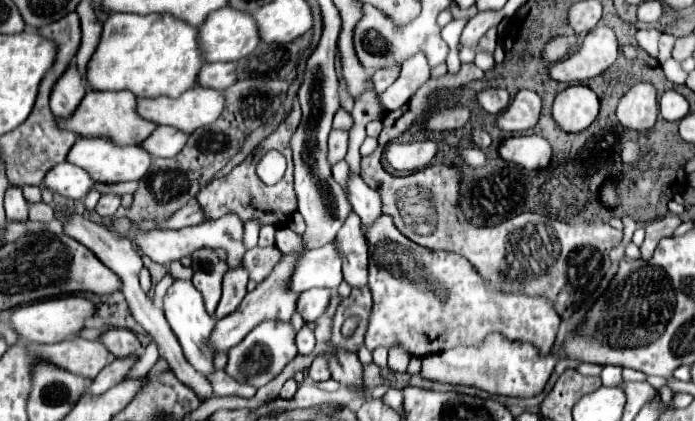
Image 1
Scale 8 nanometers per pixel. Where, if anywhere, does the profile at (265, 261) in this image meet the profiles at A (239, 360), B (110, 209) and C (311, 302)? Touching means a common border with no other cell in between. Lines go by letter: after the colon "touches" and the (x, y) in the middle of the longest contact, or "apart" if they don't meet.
A: apart
B: apart
C: apart

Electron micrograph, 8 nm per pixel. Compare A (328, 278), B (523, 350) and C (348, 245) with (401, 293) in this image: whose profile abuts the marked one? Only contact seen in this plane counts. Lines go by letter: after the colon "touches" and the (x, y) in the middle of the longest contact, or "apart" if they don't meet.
A: apart
B: touches (485, 338)
C: touches (367, 253)

